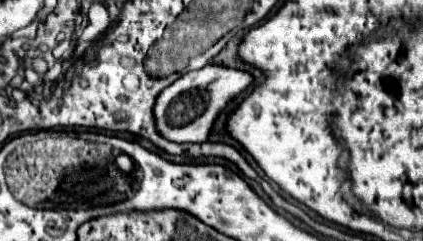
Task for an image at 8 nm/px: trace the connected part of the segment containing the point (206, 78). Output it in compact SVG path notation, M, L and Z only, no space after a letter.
M211 62L199 70L193 70L189 74L183 74L177 82L173 82L173 86L165 88L157 98L157 110L155 110L157 128L171 142L205 142L205 140L209 140L209 134L213 130L213 124L215 124L219 112L223 112L235 96L245 92L253 84L253 80L255 78L245 70L227 68L227 66L221 66L215 62Z

